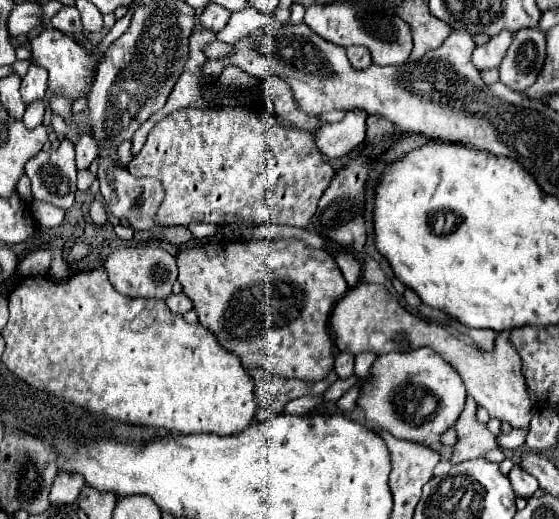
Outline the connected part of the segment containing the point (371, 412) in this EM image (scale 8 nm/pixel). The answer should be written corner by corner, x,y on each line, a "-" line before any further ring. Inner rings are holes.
431,348
413,352
389,352
377,356
369,368
367,384
361,386
357,406
363,410
365,422
373,422
409,442
427,442
429,436
441,436
453,426
465,406
465,384
459,372

